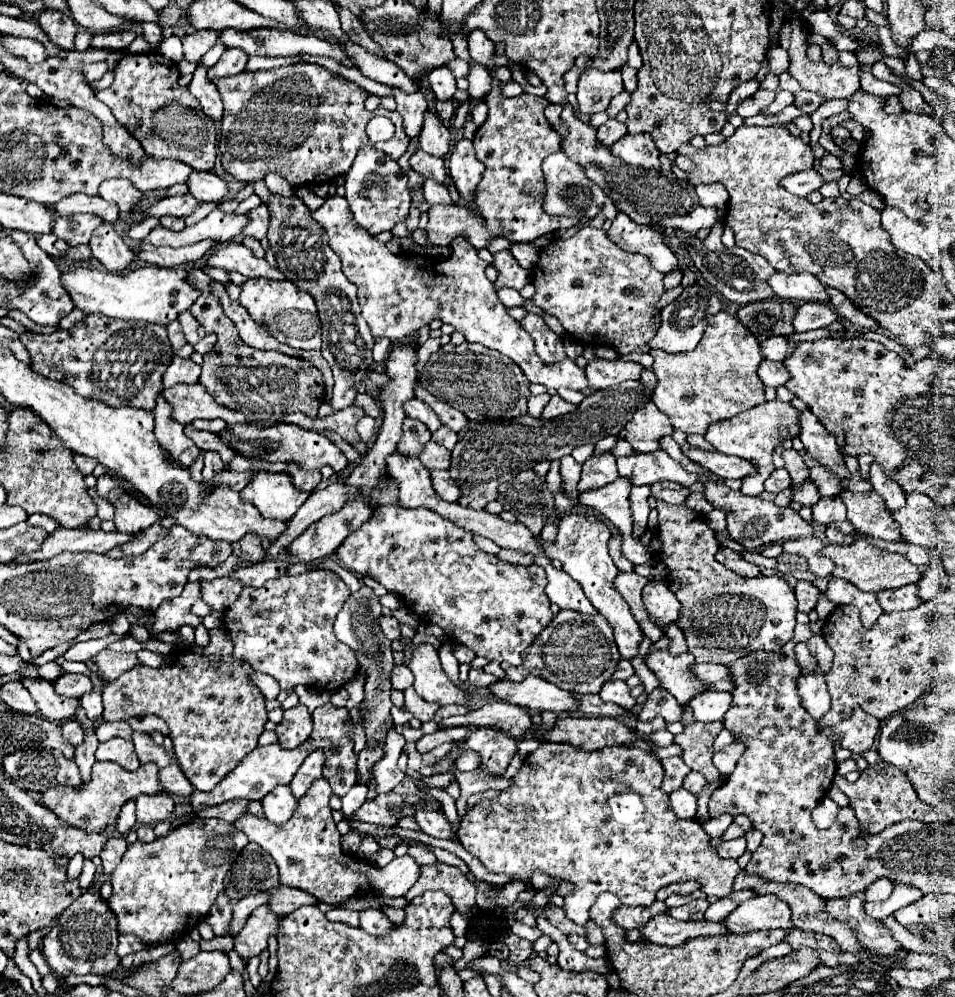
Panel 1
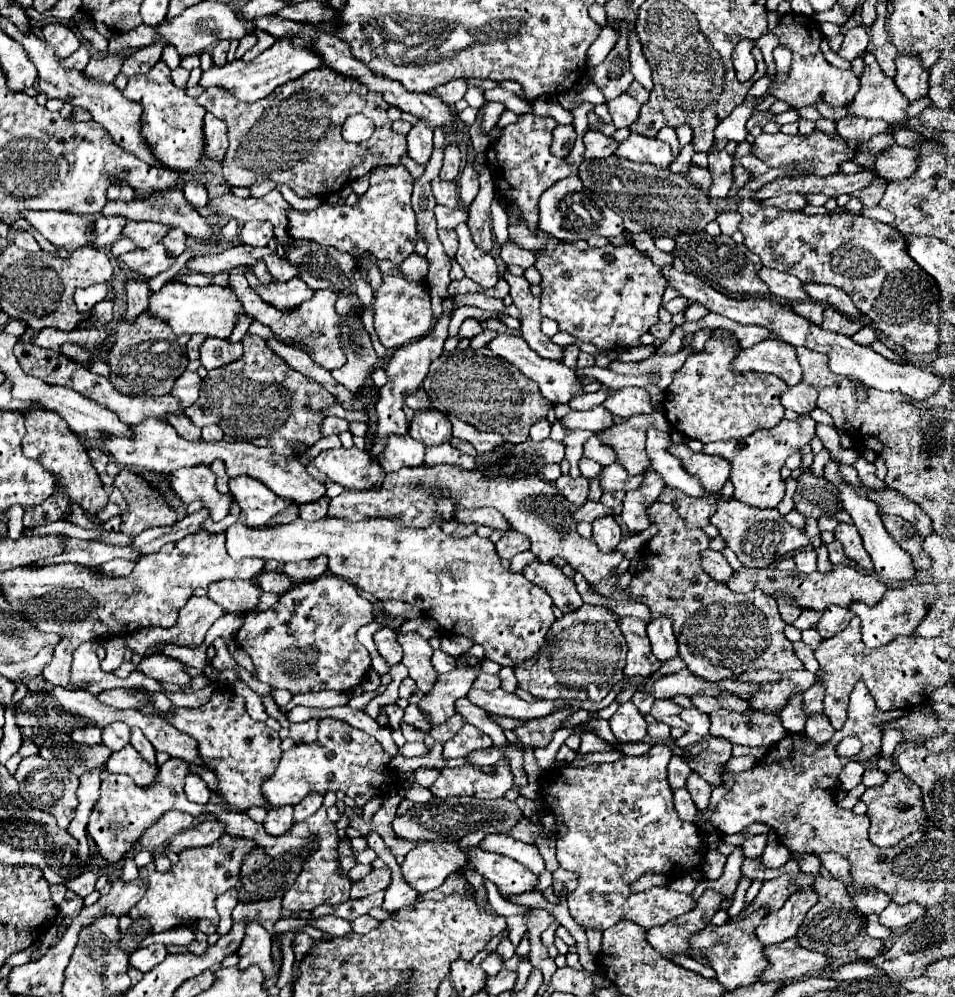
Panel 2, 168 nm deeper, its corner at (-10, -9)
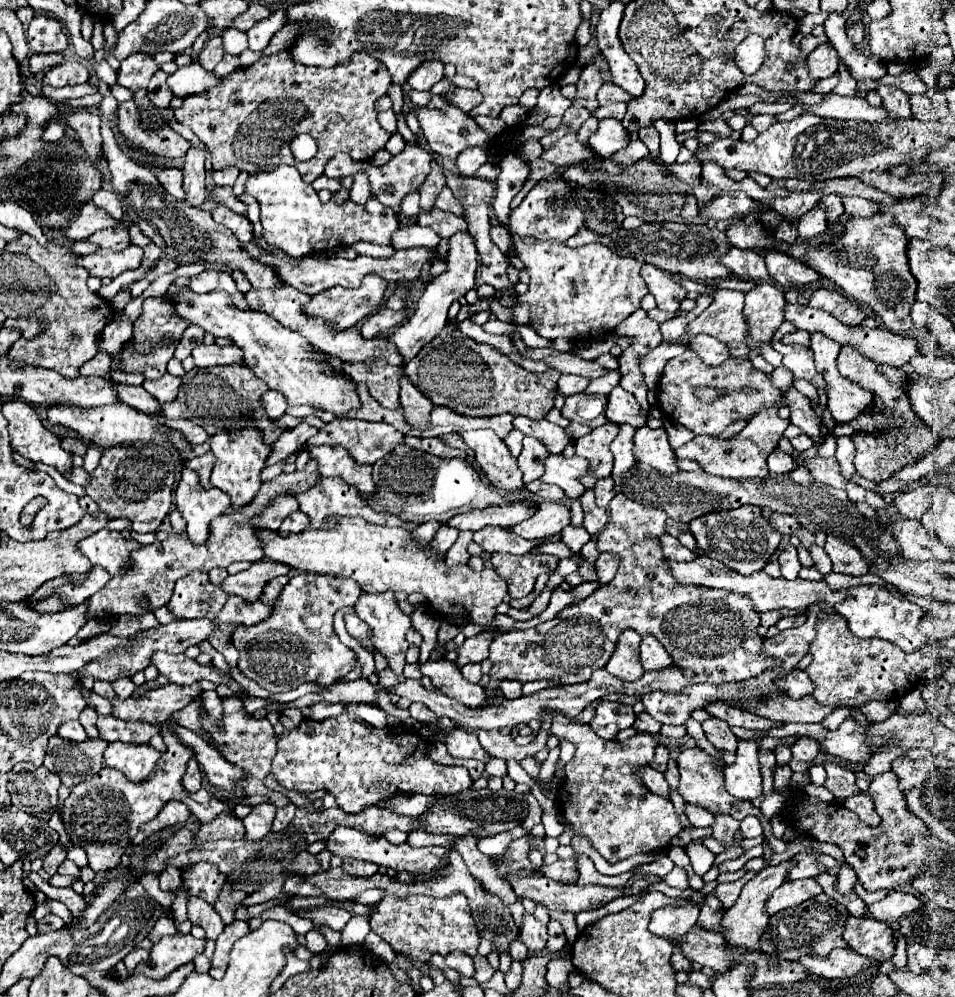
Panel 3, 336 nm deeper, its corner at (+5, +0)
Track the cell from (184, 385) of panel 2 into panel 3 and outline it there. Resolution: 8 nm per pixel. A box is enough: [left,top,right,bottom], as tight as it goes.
[143,372,181,404]

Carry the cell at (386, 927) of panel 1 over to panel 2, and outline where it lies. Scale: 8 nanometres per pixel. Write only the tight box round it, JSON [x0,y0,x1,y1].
[350,915,380,933]

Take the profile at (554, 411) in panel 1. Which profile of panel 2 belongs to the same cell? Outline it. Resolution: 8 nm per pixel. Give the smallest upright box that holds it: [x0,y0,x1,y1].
[562,405,614,433]

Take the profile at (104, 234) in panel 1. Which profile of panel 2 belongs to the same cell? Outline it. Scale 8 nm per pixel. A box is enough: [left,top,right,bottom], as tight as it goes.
[124,279,148,323]

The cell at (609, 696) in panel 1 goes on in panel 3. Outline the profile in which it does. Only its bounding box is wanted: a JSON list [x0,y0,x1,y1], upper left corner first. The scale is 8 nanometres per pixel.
[589,700,635,738]

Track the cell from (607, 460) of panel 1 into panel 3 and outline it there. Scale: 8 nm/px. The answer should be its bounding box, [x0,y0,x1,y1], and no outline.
[527,480,565,502]

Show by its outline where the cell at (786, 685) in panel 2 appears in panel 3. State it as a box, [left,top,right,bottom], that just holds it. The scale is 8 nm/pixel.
[777,670,813,698]

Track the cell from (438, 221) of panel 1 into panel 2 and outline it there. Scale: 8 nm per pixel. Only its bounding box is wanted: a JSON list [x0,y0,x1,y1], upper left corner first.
[438,229,458,257]

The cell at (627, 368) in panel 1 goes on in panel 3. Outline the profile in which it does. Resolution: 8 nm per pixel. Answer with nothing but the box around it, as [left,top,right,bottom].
[605,386,647,428]

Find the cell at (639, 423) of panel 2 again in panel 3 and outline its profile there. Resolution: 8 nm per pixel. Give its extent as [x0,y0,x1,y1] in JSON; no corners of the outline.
[575,422,617,488]

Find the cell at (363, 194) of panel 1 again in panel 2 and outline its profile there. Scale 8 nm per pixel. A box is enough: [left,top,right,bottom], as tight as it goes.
[288,165,418,263]

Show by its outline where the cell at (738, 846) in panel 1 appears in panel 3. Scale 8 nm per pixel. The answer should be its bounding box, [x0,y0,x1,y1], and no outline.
[741,816,761,838]

